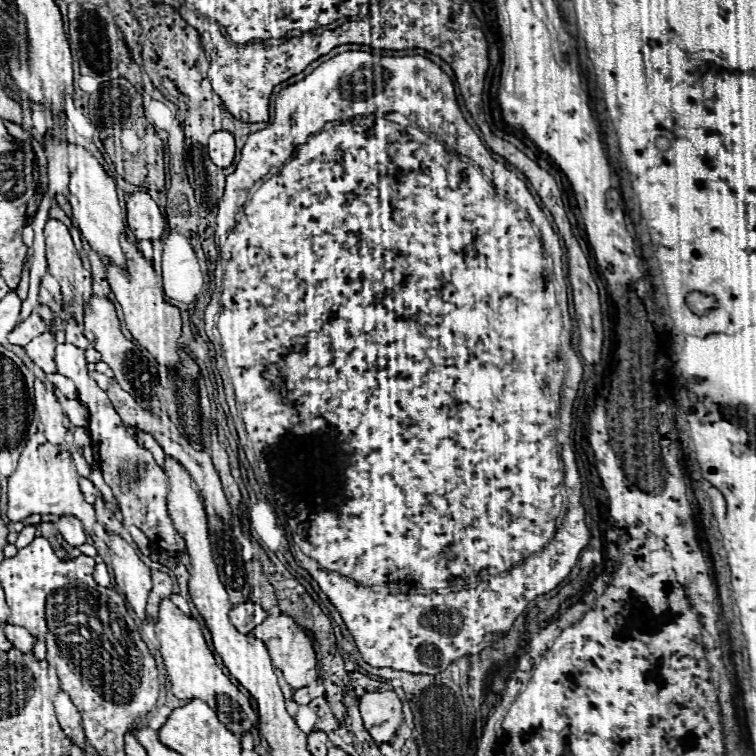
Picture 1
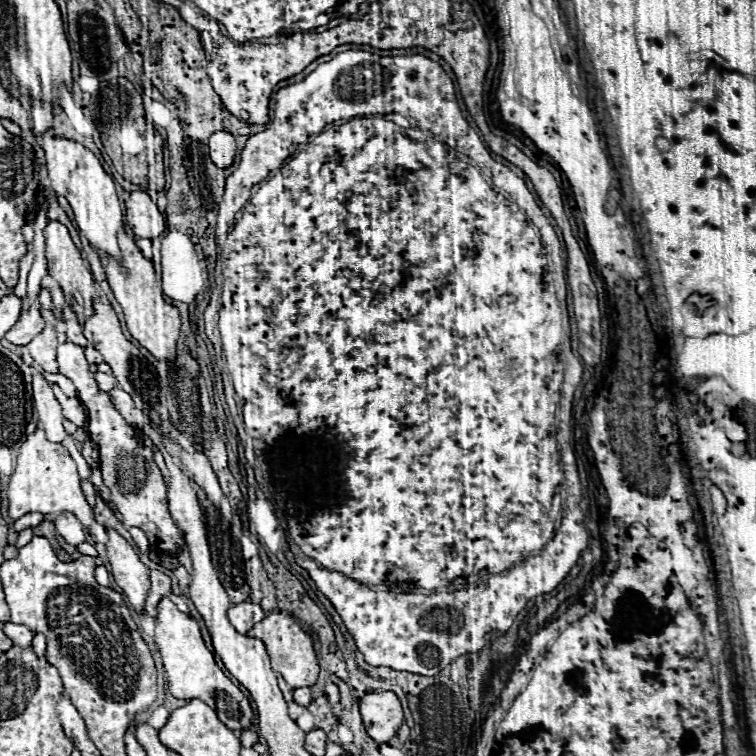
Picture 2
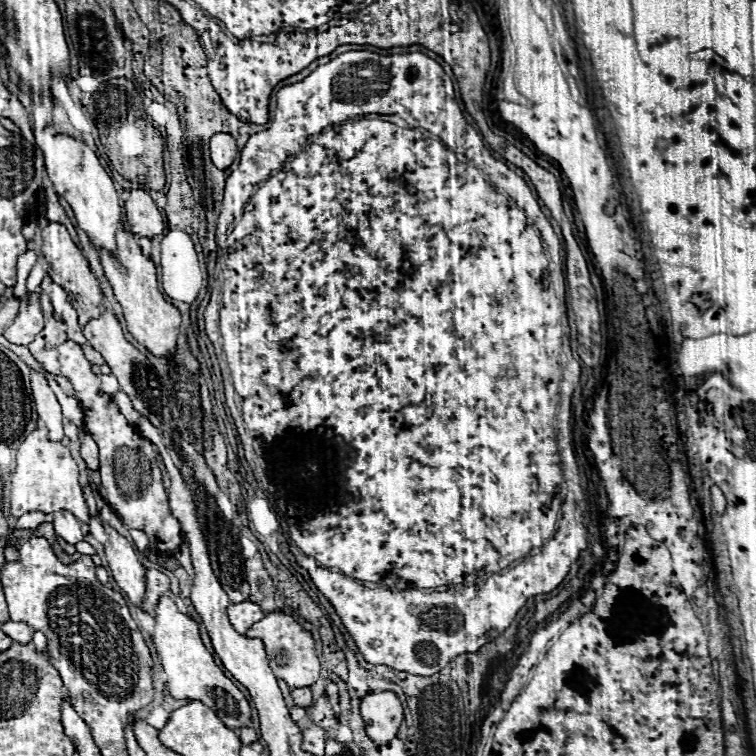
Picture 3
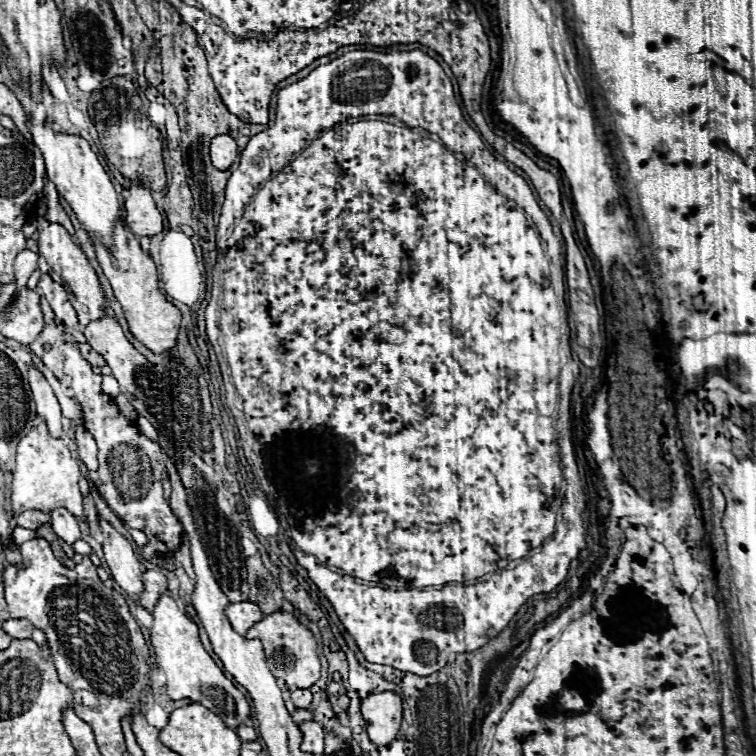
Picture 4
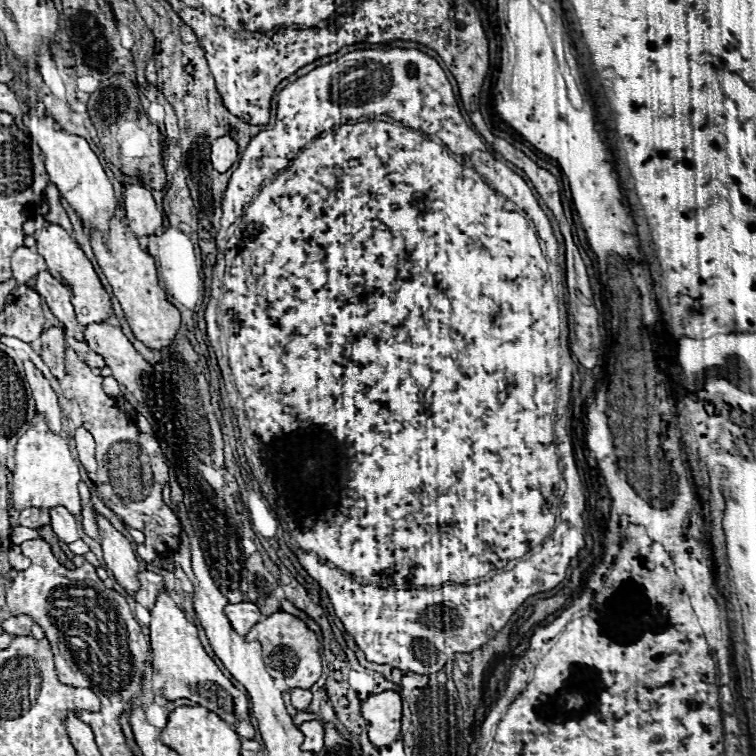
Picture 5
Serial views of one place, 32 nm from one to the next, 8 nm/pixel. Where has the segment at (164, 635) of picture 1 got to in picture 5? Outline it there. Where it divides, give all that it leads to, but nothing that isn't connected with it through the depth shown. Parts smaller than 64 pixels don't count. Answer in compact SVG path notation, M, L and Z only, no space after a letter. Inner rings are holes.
M160 592L156 598L156 606L150 610L150 644L152 644L152 668L156 674L164 678L164 698L178 700L188 698L210 712L218 714L224 722L234 724L238 720L248 718L248 700L246 696L220 672L214 660L204 652L198 630L192 622L184 618L184 612L176 606L176 602Z

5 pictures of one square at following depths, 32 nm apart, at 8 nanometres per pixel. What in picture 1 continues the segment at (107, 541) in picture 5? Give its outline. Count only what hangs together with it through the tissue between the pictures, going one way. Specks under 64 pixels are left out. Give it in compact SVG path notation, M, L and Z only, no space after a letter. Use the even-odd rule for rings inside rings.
M110 534L110 560L116 584L140 620L146 618L146 600L152 588L150 568L138 558L136 550L116 534Z

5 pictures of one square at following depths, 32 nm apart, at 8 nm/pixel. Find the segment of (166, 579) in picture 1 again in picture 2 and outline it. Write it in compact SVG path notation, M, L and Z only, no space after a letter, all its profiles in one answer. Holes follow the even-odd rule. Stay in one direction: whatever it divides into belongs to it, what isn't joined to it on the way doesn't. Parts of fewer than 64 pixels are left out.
M150 570L150 590L146 596L146 604L144 604L144 612L150 616L156 616L156 608L160 598L170 594L170 578L158 570Z

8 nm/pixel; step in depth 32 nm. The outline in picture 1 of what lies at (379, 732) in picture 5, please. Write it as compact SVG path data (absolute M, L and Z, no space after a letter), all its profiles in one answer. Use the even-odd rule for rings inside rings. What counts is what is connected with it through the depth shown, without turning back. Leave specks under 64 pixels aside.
M392 690L366 692L360 698L360 714L366 730L378 744L390 742L402 724L402 704Z

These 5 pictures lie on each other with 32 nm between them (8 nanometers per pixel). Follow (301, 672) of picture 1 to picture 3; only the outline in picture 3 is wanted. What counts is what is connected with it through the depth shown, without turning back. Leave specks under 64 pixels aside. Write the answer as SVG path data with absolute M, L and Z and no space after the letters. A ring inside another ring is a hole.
M272 612L266 614L260 622L256 622L248 632L248 638L260 638L264 642L266 654L268 654L268 662L272 672L276 674L276 678L284 680L292 690L294 688L308 688L312 686L318 676L320 676L320 660L314 652L314 638L308 630L304 630L294 616L284 614L284 612Z

